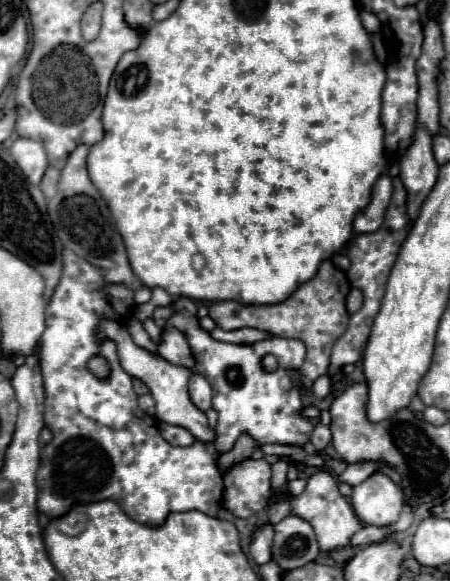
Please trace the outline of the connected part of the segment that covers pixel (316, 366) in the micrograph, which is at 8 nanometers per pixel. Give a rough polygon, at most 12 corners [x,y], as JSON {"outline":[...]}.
{"outline":[[324,260],[278,304],[218,302],[222,330],[306,344],[304,386],[328,372],[348,326],[348,278]]}

